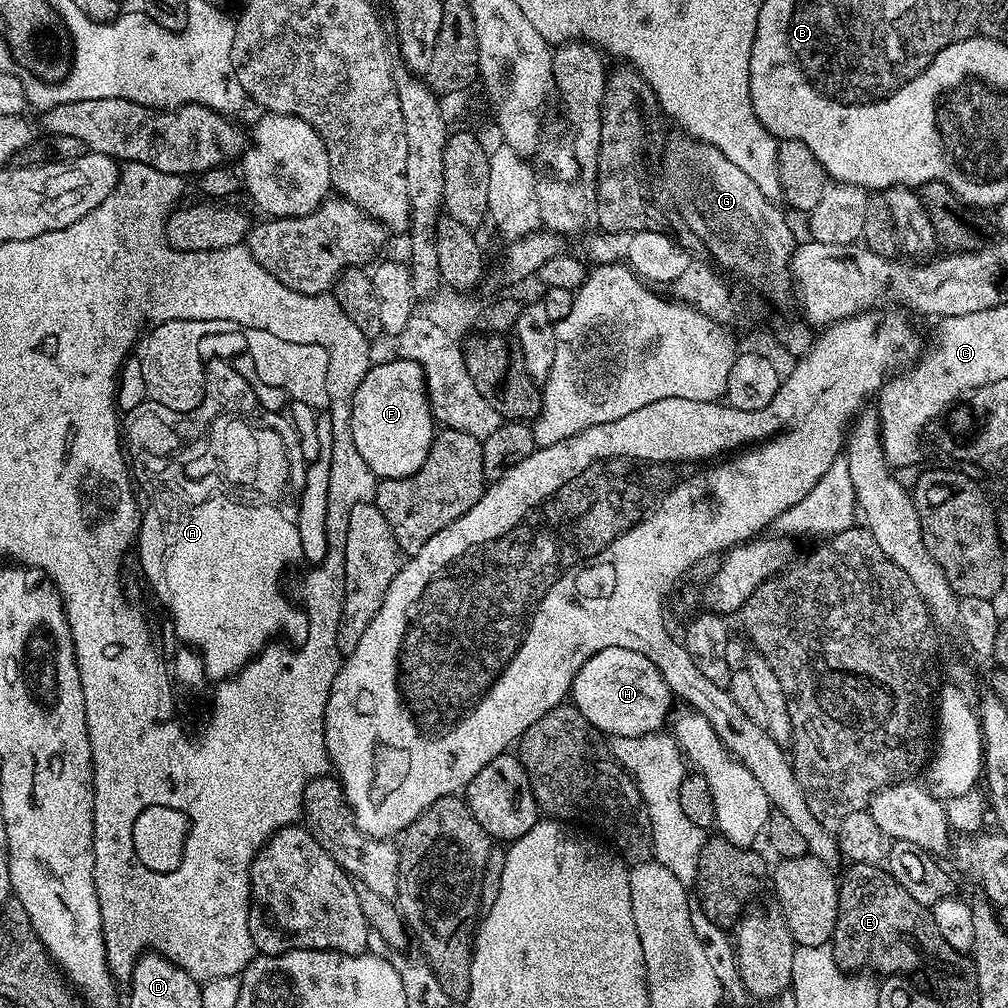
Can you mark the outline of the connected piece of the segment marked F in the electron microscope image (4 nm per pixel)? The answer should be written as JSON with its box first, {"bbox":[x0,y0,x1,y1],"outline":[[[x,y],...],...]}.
{"bbox":[348,359,438,480],"outline":[[[393,359],[385,364],[373,363],[369,367],[352,394],[352,417],[348,419],[352,441],[358,454],[362,454],[362,462],[366,462],[368,469],[380,480],[406,478],[417,472],[422,462],[426,462],[432,439],[438,431],[438,424],[432,417],[431,402],[428,401],[427,382],[422,366],[412,360]]]}

